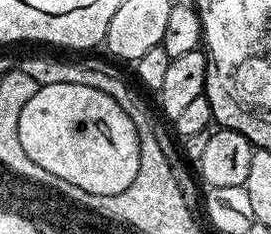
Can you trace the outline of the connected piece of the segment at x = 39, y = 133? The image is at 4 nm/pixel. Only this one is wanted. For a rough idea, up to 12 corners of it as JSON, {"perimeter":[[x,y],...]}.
{"perimeter":[[45,84],[17,121],[29,161],[85,193],[141,172],[108,93]]}

